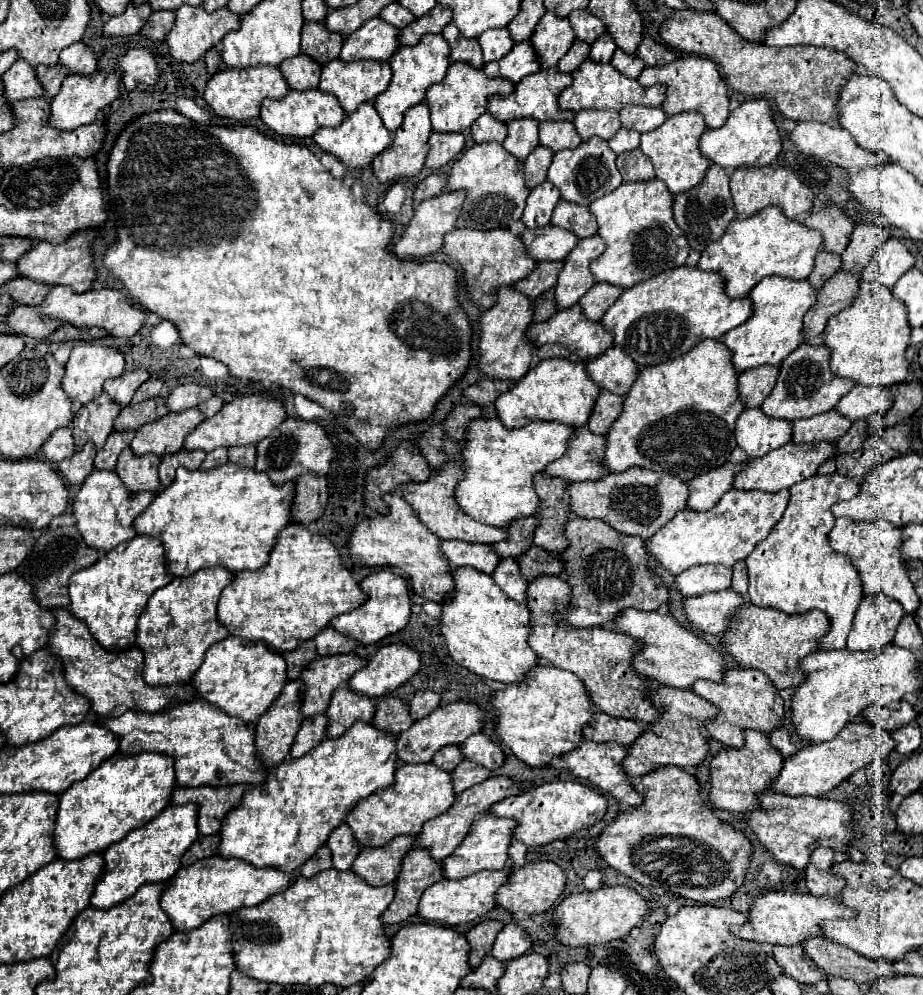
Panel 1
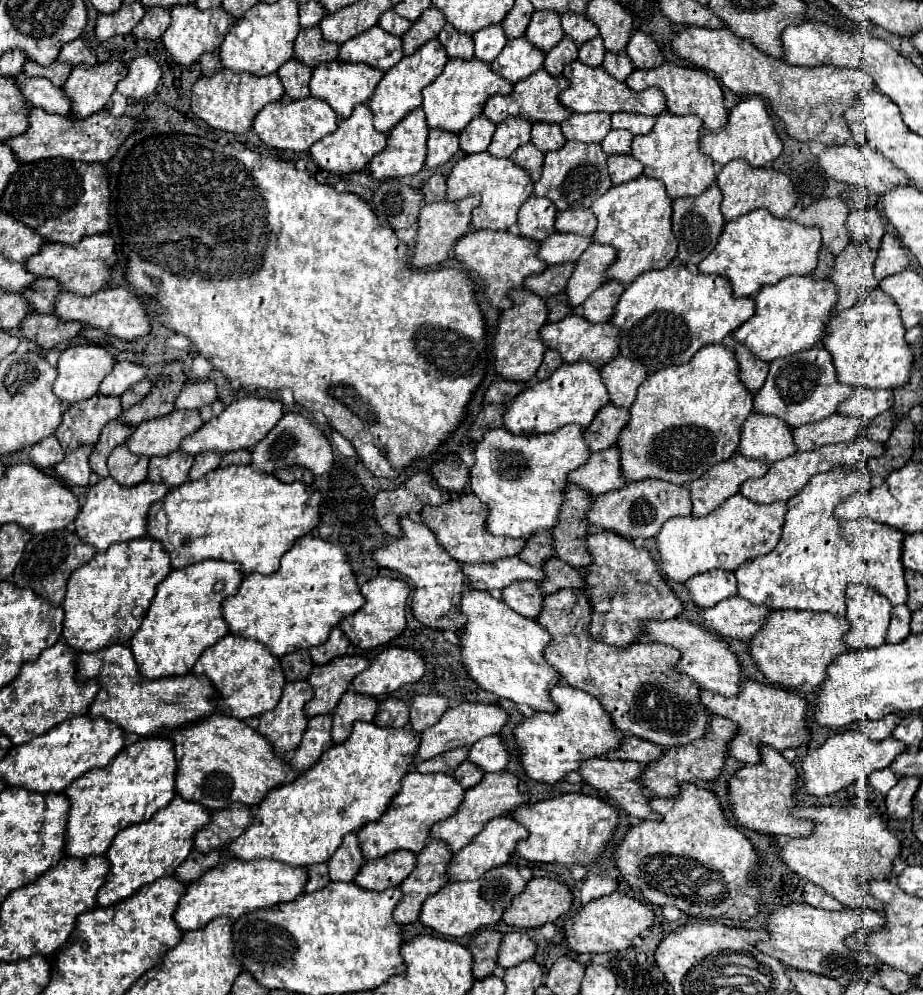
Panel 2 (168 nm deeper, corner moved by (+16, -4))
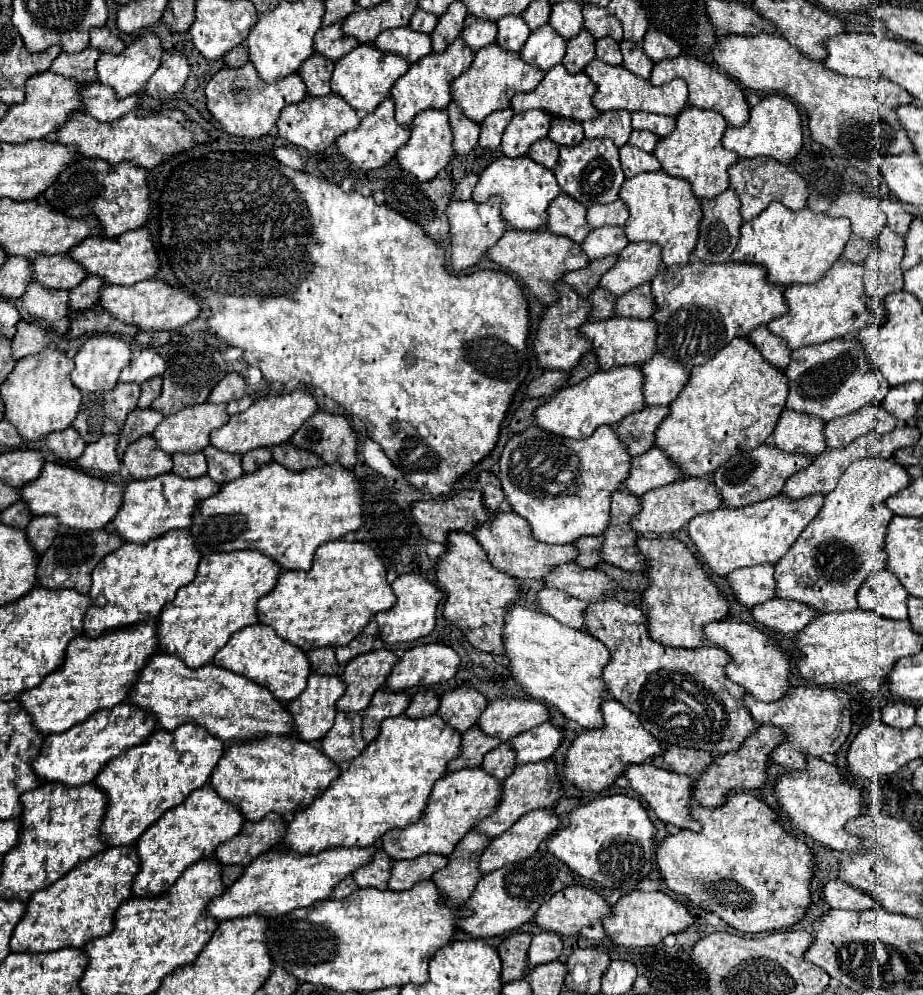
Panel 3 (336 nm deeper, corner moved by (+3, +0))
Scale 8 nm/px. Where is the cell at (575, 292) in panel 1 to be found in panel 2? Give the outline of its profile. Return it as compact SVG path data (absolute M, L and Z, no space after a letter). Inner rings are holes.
M596 241L588 245L588 249L576 259L576 267L564 289L570 307L580 307L588 299L588 295L604 283L602 271L612 263L614 257L616 249L608 245L600 245Z

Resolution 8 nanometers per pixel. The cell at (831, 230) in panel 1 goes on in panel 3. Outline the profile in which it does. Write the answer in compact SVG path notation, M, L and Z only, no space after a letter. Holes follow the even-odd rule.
M845 193L833 201L827 211L831 217L847 217L851 221L853 235L861 239L875 239L877 233L885 227L887 217L881 211L877 199L863 193Z

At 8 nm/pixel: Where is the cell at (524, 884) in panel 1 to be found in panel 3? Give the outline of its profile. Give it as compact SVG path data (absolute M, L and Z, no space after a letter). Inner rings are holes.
M571 885L553 895L535 915L535 923L563 937L575 937L583 927L591 927L611 915L611 905L593 889Z

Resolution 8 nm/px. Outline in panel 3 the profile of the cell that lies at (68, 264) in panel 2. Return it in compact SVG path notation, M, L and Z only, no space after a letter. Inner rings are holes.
M147 227L127 231L121 237L87 237L69 253L77 259L91 275L99 275L105 283L111 285L135 285L145 279L153 279L161 267L159 255L151 241L151 231Z

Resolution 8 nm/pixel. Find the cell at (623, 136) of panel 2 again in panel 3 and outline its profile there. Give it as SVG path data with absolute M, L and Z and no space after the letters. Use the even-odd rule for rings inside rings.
M633 131L631 139L629 139L631 145L635 145L635 147L639 147L643 151L649 151L649 153L655 151L657 141L659 141L659 137L655 133L647 133L647 131Z

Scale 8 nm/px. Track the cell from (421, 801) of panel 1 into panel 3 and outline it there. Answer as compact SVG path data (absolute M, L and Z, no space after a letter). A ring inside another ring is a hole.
M481 767L475 769L461 769L455 773L445 775L439 779L433 787L433 793L429 797L425 817L421 817L417 823L405 827L405 829L393 829L381 837L381 847L385 853L399 861L399 859L415 859L425 853L437 853L449 857L457 843L485 817L493 815L499 799L503 795L501 789L503 783L499 783L493 775L485 773Z

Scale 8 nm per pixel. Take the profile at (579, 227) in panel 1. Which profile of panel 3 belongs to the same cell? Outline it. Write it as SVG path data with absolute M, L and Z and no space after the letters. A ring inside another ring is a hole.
M621 199L605 205L591 205L587 209L587 219L593 229L603 225L625 225L625 221L629 219L629 209L625 209Z

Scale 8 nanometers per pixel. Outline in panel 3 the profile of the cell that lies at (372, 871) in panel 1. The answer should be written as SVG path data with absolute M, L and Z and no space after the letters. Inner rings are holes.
M421 855L411 861L395 861L391 869L391 879L389 879L389 889L393 891L407 891L415 883L431 879L433 873L443 869L447 865L447 857L443 855Z

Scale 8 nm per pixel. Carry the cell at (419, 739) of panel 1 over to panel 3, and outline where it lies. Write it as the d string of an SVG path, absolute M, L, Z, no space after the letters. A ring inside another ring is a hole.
M497 699L487 705L477 725L491 737L509 741L515 733L525 733L551 719L549 709L533 699Z

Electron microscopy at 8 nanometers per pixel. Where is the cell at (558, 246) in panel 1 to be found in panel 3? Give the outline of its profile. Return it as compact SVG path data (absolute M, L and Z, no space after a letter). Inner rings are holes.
M597 227L581 243L591 261L607 255L617 255L621 253L621 249L625 249L625 245L629 245L629 239L625 237L623 227Z

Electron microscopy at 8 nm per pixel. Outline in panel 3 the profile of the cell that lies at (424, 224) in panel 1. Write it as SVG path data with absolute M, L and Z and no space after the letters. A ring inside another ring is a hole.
M491 197L487 203L475 201L451 201L447 207L447 217L451 223L451 265L453 271L461 273L465 269L475 267L481 259L487 257L489 247L493 247L503 233L507 231L507 223L501 215L501 199Z

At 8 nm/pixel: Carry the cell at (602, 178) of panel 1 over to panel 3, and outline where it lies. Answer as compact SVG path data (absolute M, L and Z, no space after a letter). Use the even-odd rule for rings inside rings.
M585 139L575 147L561 147L555 177L561 191L571 195L585 207L589 207L591 203L611 203L619 199L619 189L625 181L623 169L619 165L619 149L609 139Z

